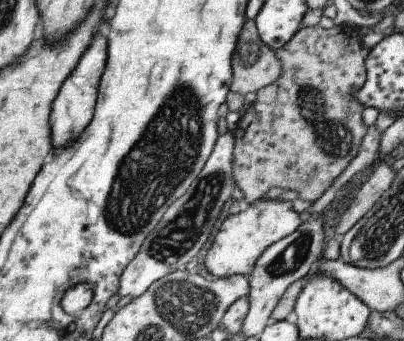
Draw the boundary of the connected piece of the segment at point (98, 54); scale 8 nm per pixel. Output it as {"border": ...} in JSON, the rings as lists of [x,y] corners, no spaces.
{"border":[[[95,37],[91,41],[91,45],[80,55],[75,67],[70,74],[61,82],[57,90],[57,97],[53,99],[51,111],[49,111],[49,125],[51,125],[51,147],[63,147],[65,143],[71,143],[73,139],[77,139],[77,135],[81,135],[81,131],[85,129],[85,125],[89,123],[89,119],[93,117],[93,105],[95,105],[95,95],[97,95],[97,85],[99,85],[99,77],[103,73],[105,67],[105,37]]]}

